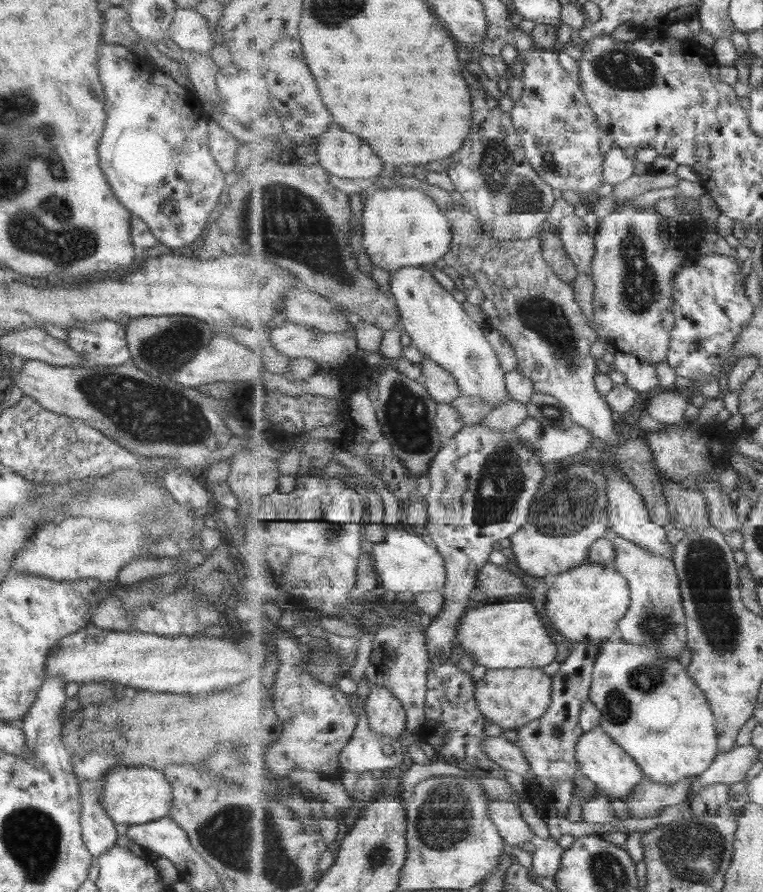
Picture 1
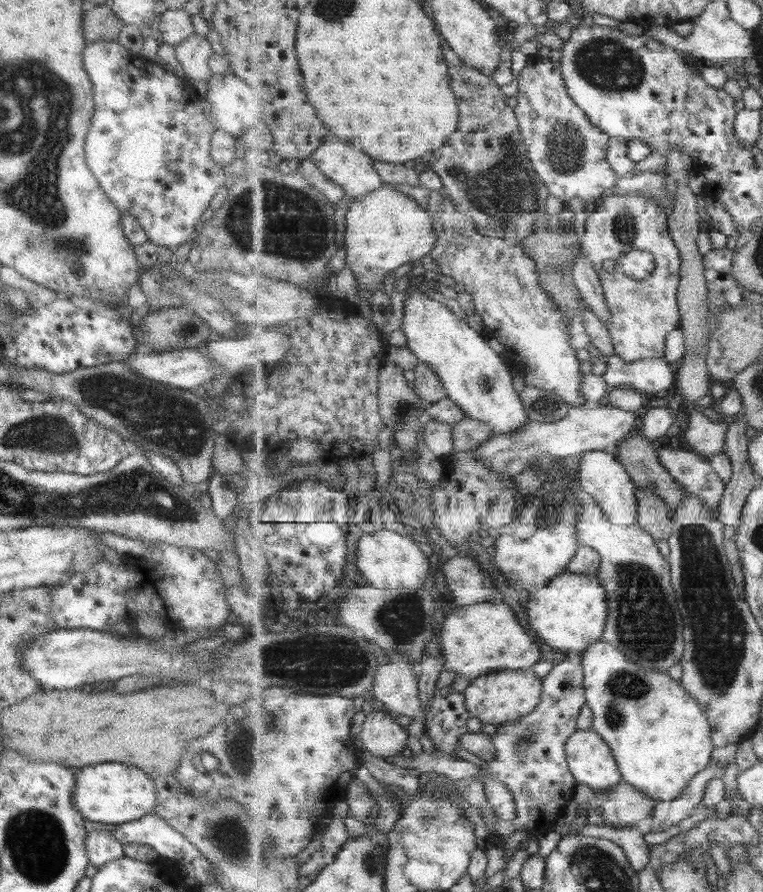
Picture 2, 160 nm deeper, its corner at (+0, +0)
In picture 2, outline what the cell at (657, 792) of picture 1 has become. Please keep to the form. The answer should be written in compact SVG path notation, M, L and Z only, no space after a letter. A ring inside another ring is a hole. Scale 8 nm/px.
M625 781L606 792L597 792L586 784L578 783L574 801L577 805L588 802L588 806L598 808L605 824L617 828L644 826L653 817L658 803Z

